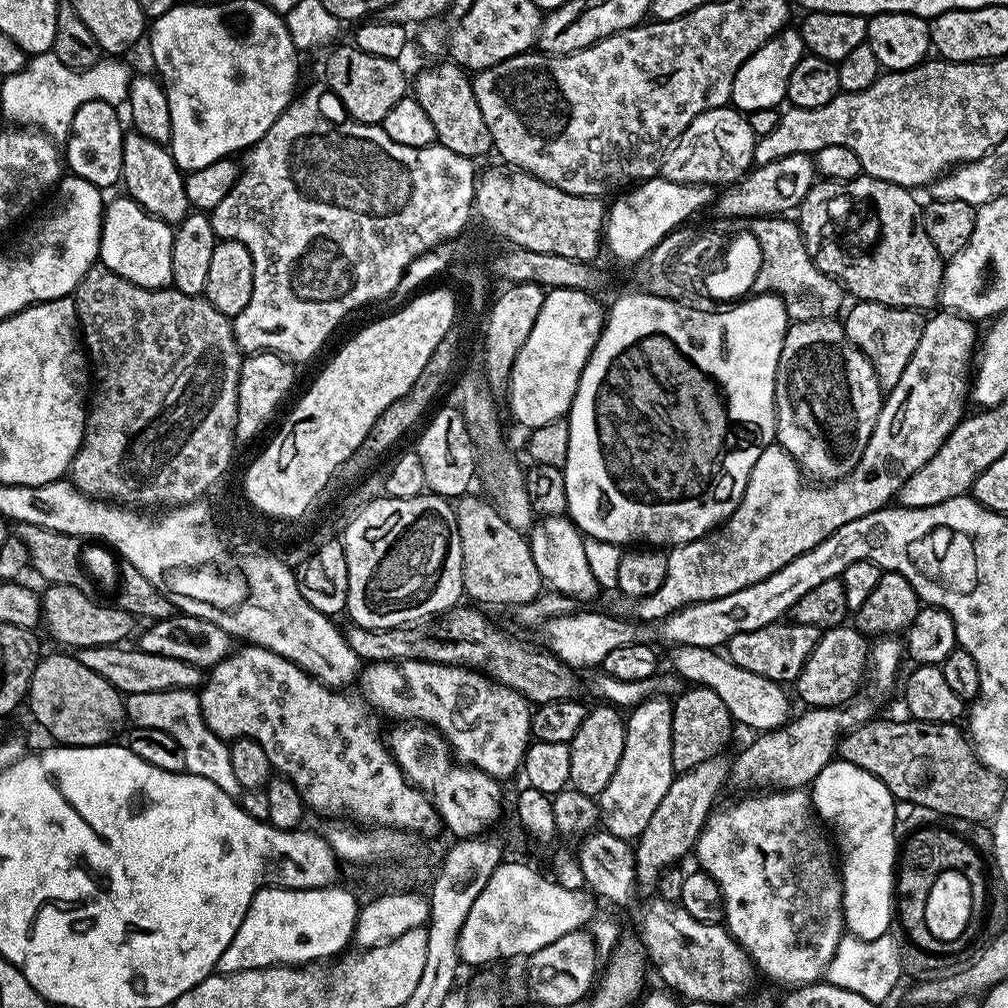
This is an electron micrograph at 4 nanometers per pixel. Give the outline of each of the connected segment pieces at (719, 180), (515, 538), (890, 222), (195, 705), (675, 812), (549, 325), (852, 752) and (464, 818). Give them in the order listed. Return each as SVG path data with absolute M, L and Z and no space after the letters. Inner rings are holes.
M731 107L711 108L709 112L698 114L694 122L681 134L664 155L662 176L665 180L673 180L679 184L707 184L709 186L728 186L739 181L753 167L754 150L758 137L750 130L750 122L745 113Z
M465 494L455 501L458 534L462 538L462 574L467 599L477 605L513 604L519 606L536 600L546 585L538 566L534 566L534 554L529 537L514 530L506 518L502 518L495 503L479 500L473 494Z
M863 174L858 176L858 182L852 180L852 186L846 186L846 180L821 179L813 184L810 194L806 194L798 209L798 222L806 222L806 238L818 234L822 227L820 218L816 218L818 204L822 202L826 208L830 196L842 192L856 192L856 196L874 198L874 214L870 214L872 232L868 242L876 242L880 246L870 254L856 256L850 266L846 266L848 260L844 262L842 256L834 256L828 264L818 266L818 270L822 270L825 276L837 277L851 295L852 292L856 295L857 301L873 300L875 304L884 304L887 308L935 309L940 298L946 260L938 254L938 250L934 250L934 242L930 242L926 234L921 201L916 201L909 189ZM808 206L812 206L814 218L806 218L806 210L810 210Z
M186 688L166 691L146 691L145 694L127 695L125 715L135 726L140 728L163 730L181 746L186 759L185 771L194 776L206 778L229 794L239 799L244 789L231 769L230 752L227 741L215 735L205 724L199 695Z
M721 754L700 762L690 771L673 777L670 789L654 810L653 817L646 822L642 834L637 837L633 849L635 854L635 876L641 886L653 887L665 869L680 862L680 858L695 849L697 839L708 820L722 786L731 777L731 759Z
M547 289L538 322L534 322L530 338L522 342L506 385L512 416L524 430L563 420L571 410L582 370L606 323L605 305L600 305L594 297L591 291L582 289Z
M877 718L871 724L862 724L854 731L847 732L840 739L839 759L877 776L892 791L897 801L909 800L910 803L921 804L932 812L957 816L960 820L991 821L1006 795L1005 781L976 757L976 749L973 748L963 727L956 724L922 722L911 718L904 718L904 721L884 719Z
M404 722L392 733L387 733L386 743L396 760L396 765L404 771L405 777L413 785L426 790L430 802L440 815L440 823L449 828L456 838L479 836L487 824L492 824L500 816L501 781L490 774L471 766L455 766L448 741L435 728L423 722Z

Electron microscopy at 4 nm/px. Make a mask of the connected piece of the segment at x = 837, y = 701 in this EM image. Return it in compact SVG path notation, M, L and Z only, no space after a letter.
M830 628L821 631L820 641L814 646L810 658L806 658L806 666L802 666L794 688L808 708L838 708L847 704L865 683L869 663L870 644L859 628Z

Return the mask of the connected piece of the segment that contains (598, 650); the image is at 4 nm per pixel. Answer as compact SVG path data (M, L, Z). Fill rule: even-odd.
M573 610L567 616L558 616L543 625L542 632L545 640L543 643L547 651L553 652L563 664L569 664L571 668L577 670L583 670L583 668L592 670L603 665L606 654L610 654L610 650L618 650L627 644L638 644L645 639L644 632L640 629L643 627L631 619L628 620L607 616L604 612Z

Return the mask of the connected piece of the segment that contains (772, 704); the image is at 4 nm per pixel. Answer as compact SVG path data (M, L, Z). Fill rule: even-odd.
M676 646L671 649L672 664L675 675L681 681L692 686L703 686L714 690L722 702L726 702L726 710L730 710L733 721L737 725L745 724L753 728L753 733L775 732L789 723L788 696L777 681L766 678L762 674L754 674L750 670L742 670L742 666L734 666L727 655L714 648L702 646Z

